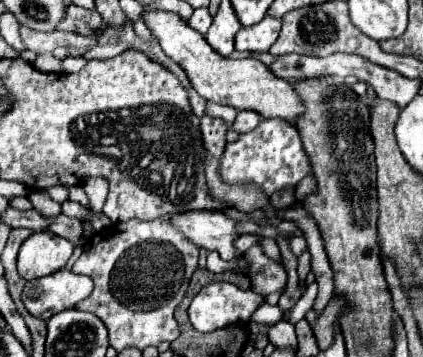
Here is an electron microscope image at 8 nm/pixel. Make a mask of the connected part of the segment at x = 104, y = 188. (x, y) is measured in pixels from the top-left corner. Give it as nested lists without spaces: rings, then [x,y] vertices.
[[[92,178],[84,184],[84,190],[90,198],[90,208],[94,214],[100,214],[102,212],[102,206],[104,206],[104,200],[106,200],[106,194],[108,194],[108,184],[104,178]]]

